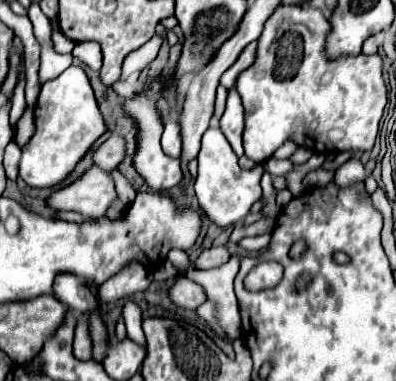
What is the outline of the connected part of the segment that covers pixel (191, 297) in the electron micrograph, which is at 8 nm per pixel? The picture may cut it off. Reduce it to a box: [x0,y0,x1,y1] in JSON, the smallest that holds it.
[169,278,205,310]

